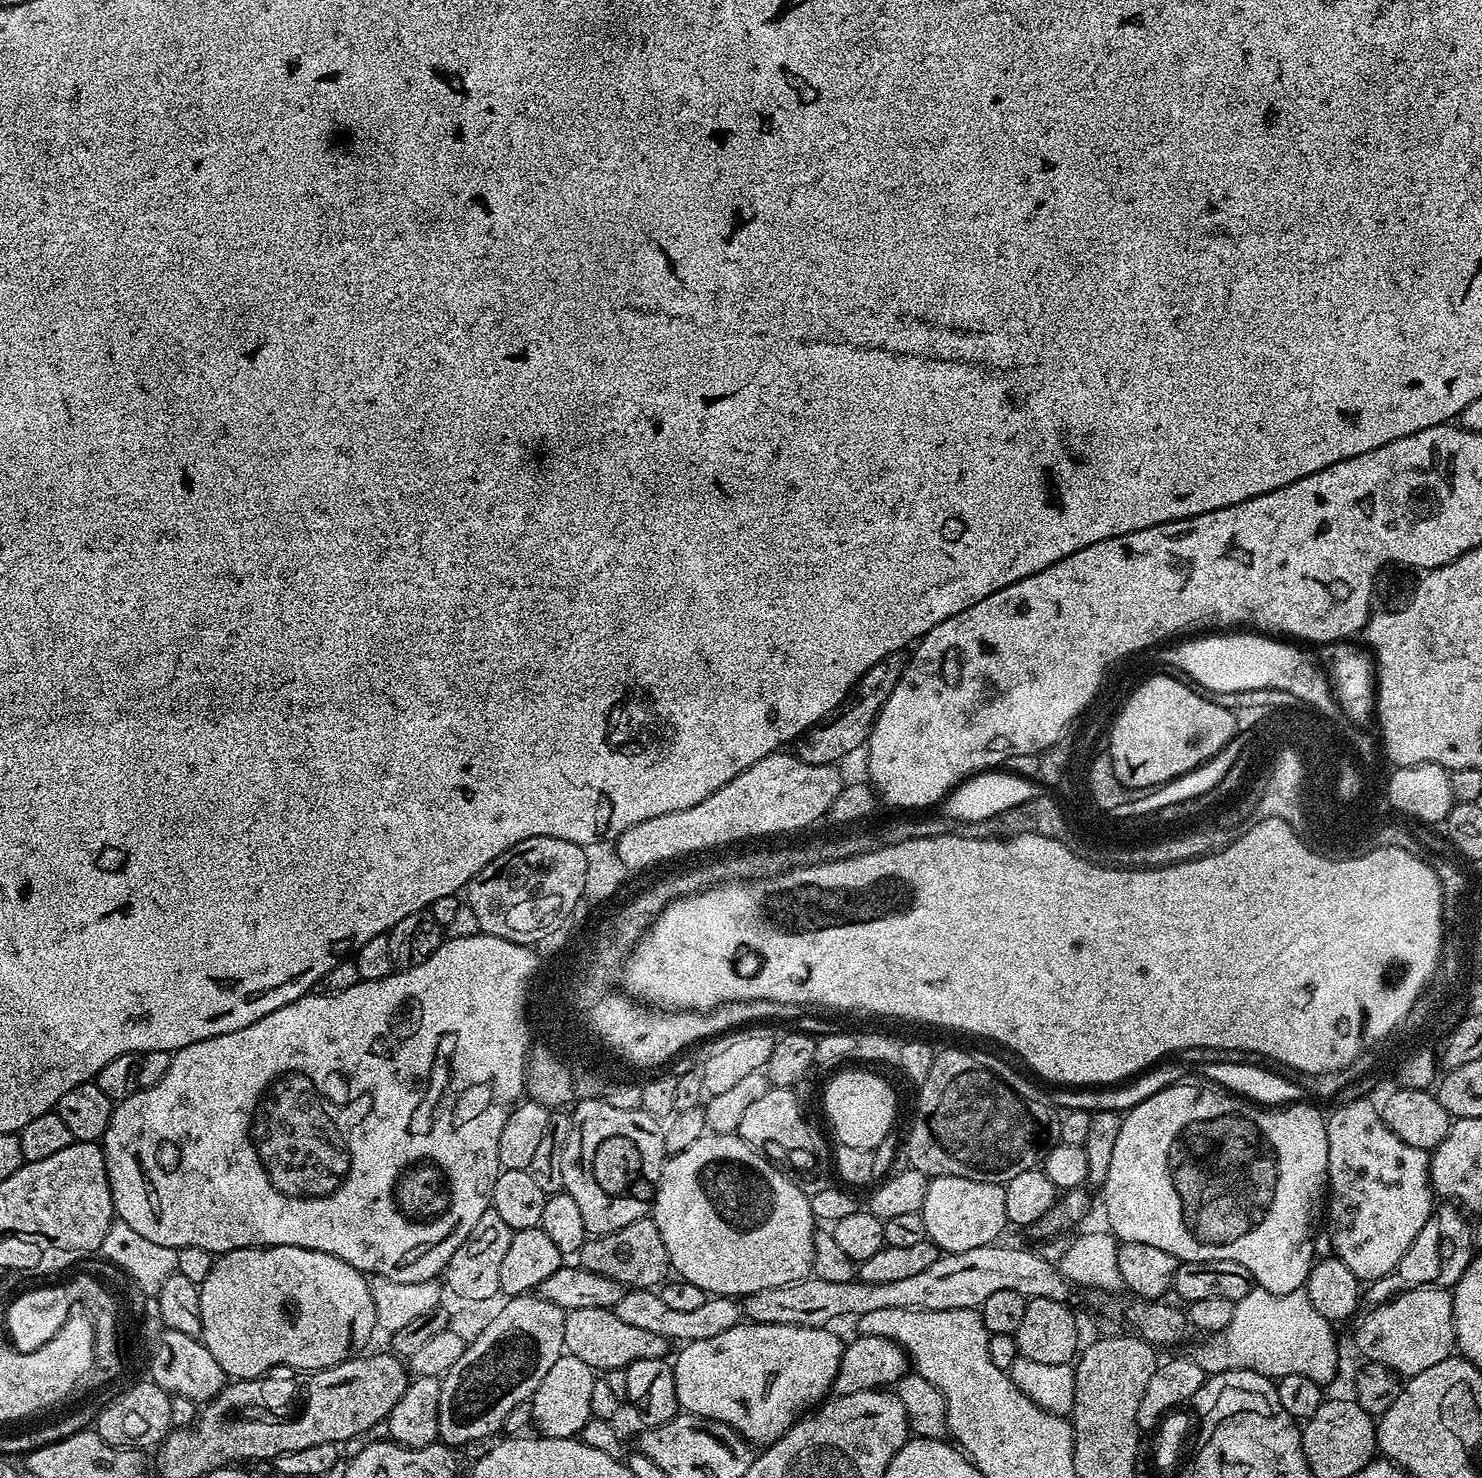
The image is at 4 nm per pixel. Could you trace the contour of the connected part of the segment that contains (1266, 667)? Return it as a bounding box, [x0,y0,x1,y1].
[1168,634,1337,715]

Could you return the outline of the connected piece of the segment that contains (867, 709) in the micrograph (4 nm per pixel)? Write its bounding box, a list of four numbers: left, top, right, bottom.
[798,663,897,764]

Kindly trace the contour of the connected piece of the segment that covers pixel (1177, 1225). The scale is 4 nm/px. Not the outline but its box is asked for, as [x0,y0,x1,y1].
[1102,1083,1328,1294]

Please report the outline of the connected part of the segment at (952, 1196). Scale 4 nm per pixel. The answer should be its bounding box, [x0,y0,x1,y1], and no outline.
[920,1176,1009,1254]

